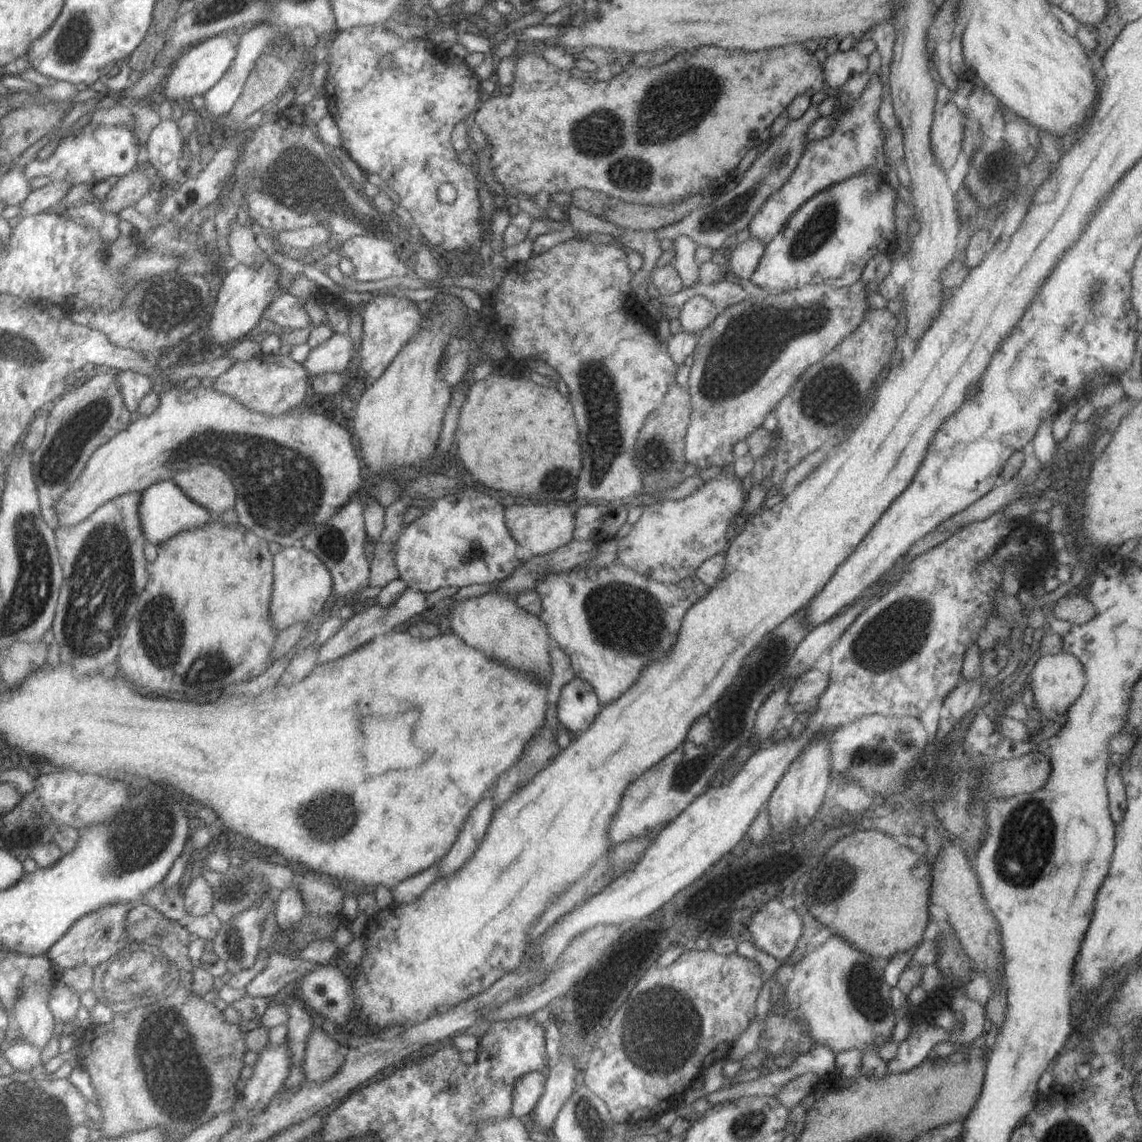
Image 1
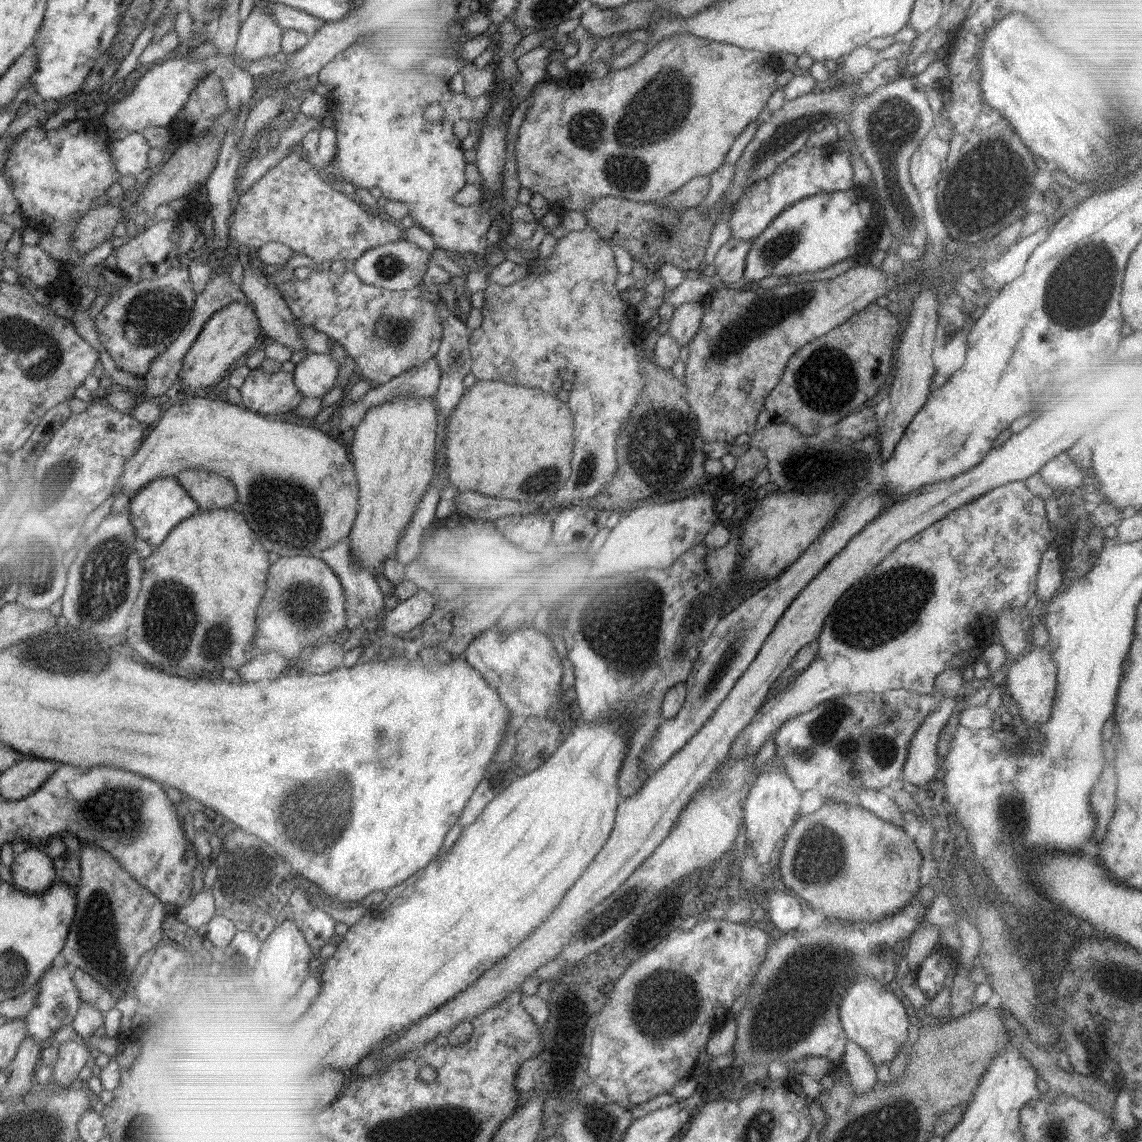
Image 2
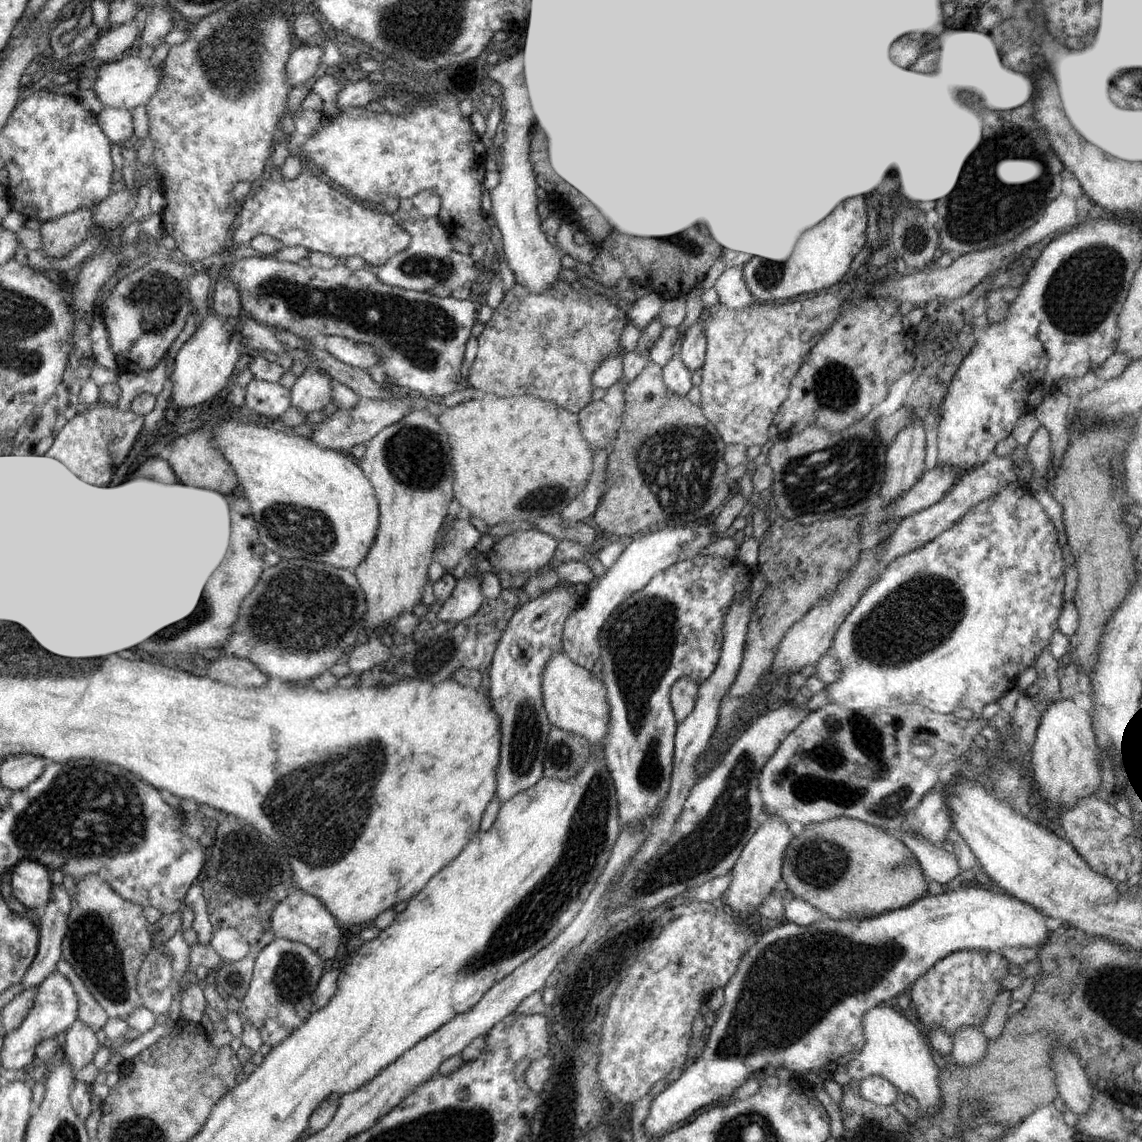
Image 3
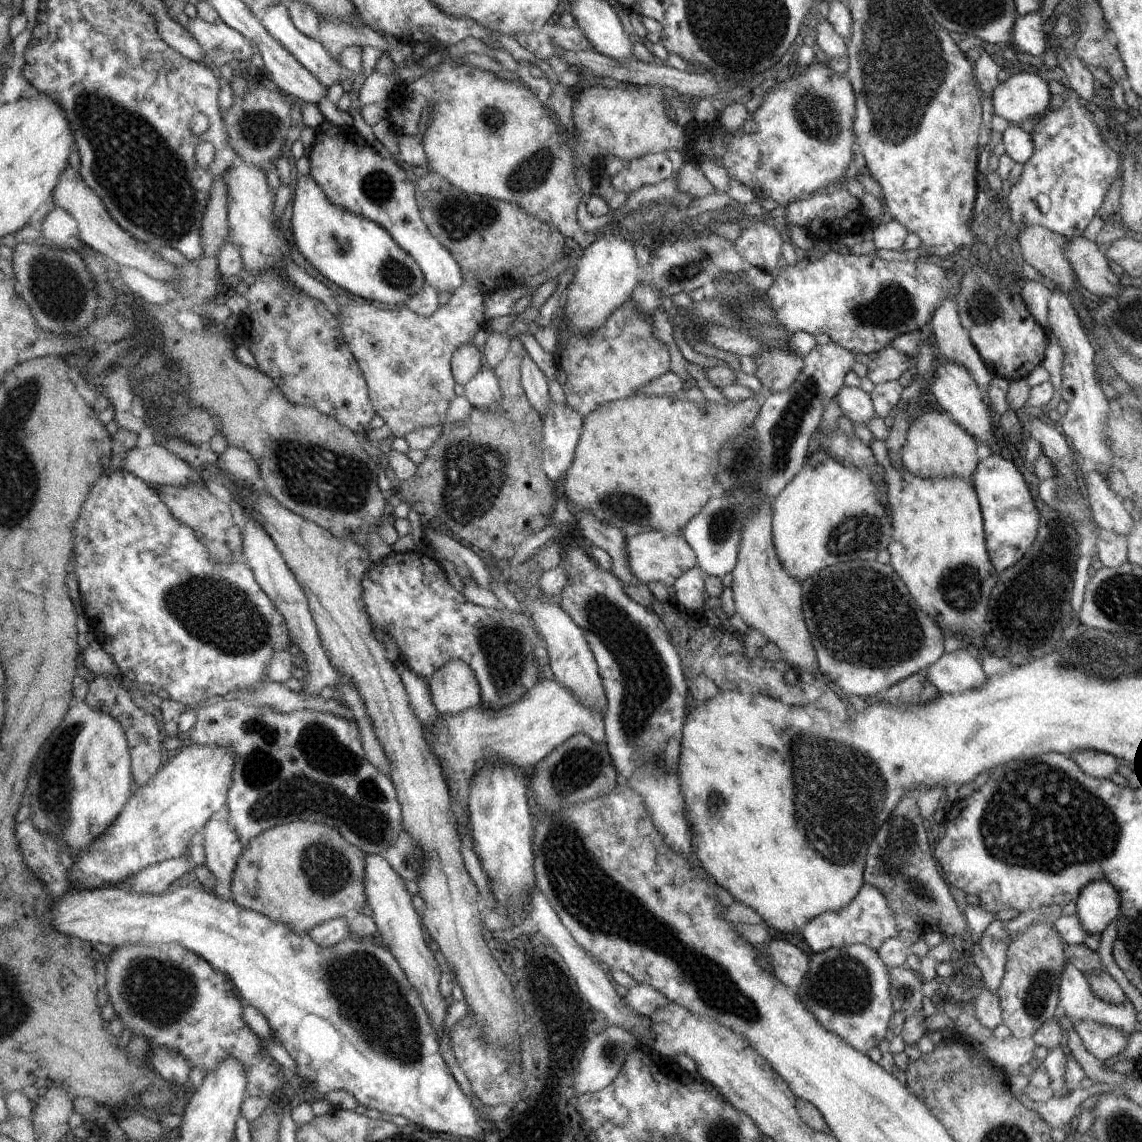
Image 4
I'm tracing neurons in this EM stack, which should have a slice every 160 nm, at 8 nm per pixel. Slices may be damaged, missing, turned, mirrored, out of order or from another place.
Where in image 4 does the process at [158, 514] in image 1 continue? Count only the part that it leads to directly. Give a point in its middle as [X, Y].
[1010, 523]

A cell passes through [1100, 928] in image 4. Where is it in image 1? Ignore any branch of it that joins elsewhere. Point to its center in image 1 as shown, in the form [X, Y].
[0, 871]

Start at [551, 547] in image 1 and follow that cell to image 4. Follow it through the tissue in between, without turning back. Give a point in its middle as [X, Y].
[651, 557]

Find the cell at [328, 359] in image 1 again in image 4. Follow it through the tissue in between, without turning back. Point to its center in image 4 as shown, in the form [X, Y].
[855, 405]

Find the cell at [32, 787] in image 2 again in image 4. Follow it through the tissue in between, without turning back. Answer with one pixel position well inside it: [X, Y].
[1098, 766]

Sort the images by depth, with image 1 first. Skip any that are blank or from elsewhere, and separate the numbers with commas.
1, 2, 3, 4

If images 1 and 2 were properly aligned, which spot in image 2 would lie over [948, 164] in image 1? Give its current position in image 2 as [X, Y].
[940, 173]

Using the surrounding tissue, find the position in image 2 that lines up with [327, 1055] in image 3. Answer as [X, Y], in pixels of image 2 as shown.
[324, 1043]

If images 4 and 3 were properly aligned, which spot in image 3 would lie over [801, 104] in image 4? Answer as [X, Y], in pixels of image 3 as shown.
[346, 108]

